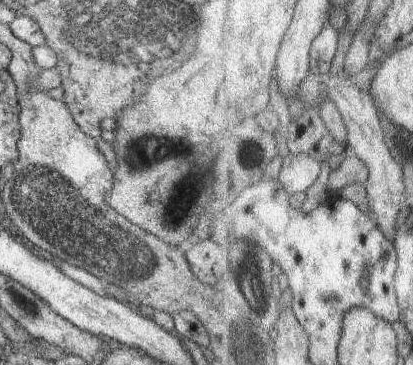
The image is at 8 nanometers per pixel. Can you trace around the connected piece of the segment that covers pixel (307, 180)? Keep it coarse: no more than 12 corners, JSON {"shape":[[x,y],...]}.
{"shape":[[291,152],[279,179],[292,194],[318,182],[322,161]]}

